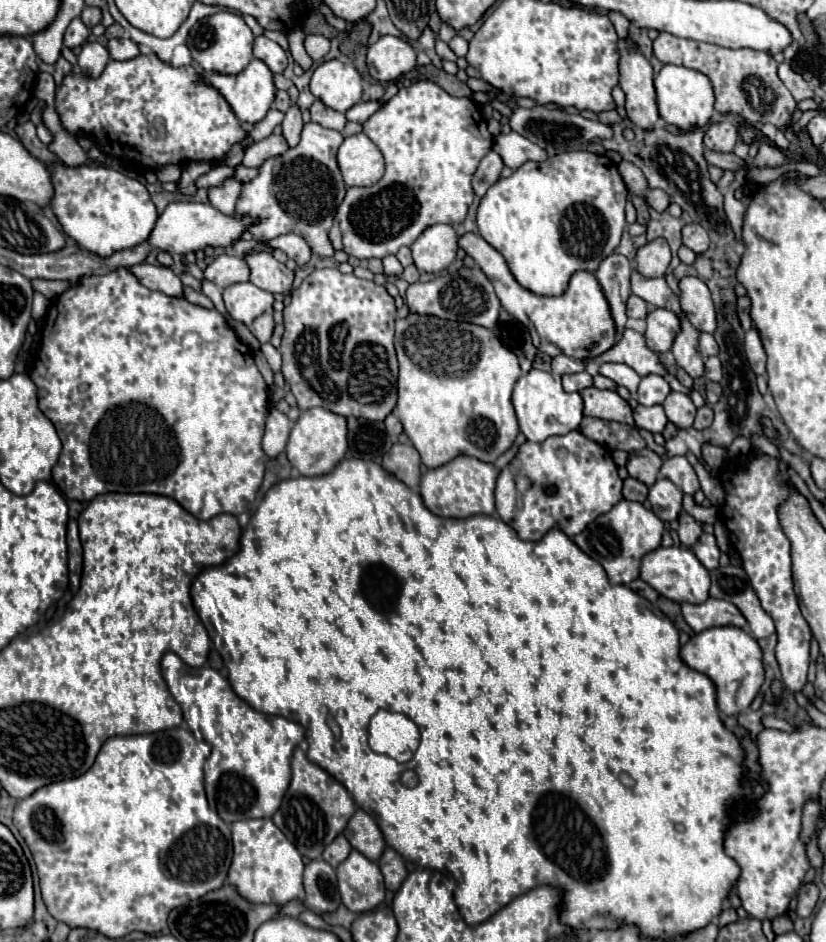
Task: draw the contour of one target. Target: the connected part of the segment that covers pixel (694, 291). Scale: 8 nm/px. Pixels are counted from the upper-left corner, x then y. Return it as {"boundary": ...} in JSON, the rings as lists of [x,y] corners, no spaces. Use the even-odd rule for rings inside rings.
{"boundary":[[[686,275],[678,283],[678,299],[680,299],[680,309],[686,315],[686,319],[698,329],[712,333],[716,329],[716,313],[712,305],[710,291],[706,283],[698,277]]]}

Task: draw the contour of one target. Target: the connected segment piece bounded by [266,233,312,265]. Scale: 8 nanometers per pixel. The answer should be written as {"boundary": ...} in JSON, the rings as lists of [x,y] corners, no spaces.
{"boundary":[[[286,233],[276,239],[270,239],[270,241],[266,241],[266,245],[272,249],[282,249],[290,259],[294,259],[300,265],[308,263],[312,257],[310,245],[300,235],[294,235],[294,233]]]}

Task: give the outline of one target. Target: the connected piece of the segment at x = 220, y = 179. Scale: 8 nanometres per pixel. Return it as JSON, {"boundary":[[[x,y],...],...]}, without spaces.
{"boundary":[[[216,165],[212,167],[208,173],[204,173],[198,181],[196,181],[196,187],[200,189],[212,189],[212,187],[222,187],[226,179],[234,177],[234,171],[236,167],[228,167],[228,165]]]}

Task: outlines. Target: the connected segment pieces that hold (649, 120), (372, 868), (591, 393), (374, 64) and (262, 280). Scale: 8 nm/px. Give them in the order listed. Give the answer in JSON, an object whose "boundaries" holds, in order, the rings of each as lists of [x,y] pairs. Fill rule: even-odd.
{"boundaries":[[[[618,41],[620,49],[620,87],[626,93],[628,119],[644,129],[654,129],[658,115],[654,73],[650,61],[636,49],[632,41]]],[[[350,851],[350,855],[338,865],[336,869],[338,875],[338,891],[342,897],[342,903],[354,911],[354,913],[366,913],[370,909],[374,909],[378,903],[382,903],[384,899],[384,879],[382,873],[378,871],[378,865],[372,863],[370,859],[366,859],[360,851]]],[[[586,387],[582,393],[584,399],[584,415],[586,417],[598,417],[618,423],[632,425],[632,409],[628,401],[624,401],[616,391],[604,391],[598,387]]],[[[384,35],[368,47],[366,63],[372,79],[380,83],[390,83],[416,65],[416,53],[408,41]]],[[[248,253],[246,263],[250,267],[250,283],[256,287],[272,293],[272,295],[286,295],[292,289],[294,271],[290,271],[284,263],[276,261],[272,253]]]]}

